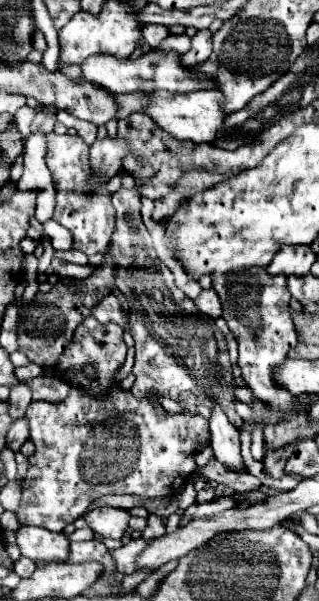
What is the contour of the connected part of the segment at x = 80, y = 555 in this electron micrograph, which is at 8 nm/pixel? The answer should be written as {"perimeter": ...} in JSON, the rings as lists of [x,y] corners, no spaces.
{"perimeter":[[[98,540],[72,542],[70,544],[70,554],[68,554],[68,558],[64,562],[74,562],[74,564],[98,562],[102,566],[102,576],[108,576],[108,574],[116,572],[116,562],[114,562],[110,550]]]}

